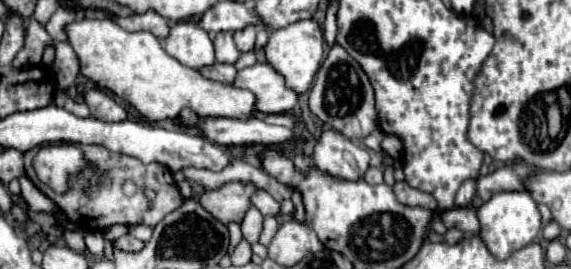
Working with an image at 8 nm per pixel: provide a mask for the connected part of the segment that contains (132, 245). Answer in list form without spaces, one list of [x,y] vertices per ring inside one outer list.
[[[124,234],[124,236],[120,236],[118,240],[114,240],[114,248],[124,250],[124,252],[138,252],[140,248],[144,248],[144,242],[132,238],[130,234]]]

